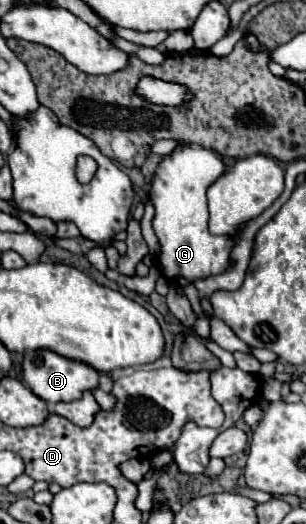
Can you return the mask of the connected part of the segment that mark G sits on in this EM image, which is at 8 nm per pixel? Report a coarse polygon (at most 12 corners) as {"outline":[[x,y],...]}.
{"outline":[[185,142],[151,178],[157,258],[193,284],[235,264],[241,228],[207,230],[207,188],[227,166]]}

